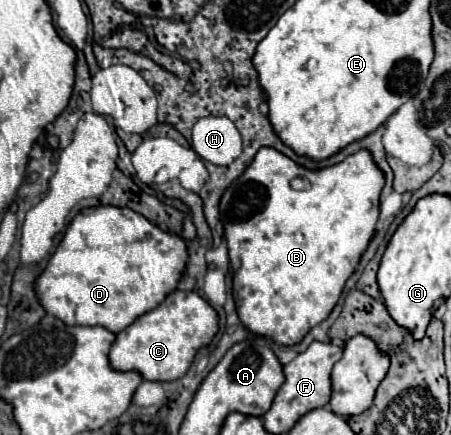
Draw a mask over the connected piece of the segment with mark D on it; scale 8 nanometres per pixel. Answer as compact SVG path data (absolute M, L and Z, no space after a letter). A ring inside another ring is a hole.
M99 205L81 209L69 223L47 269L35 279L35 295L43 309L65 325L101 325L111 333L129 327L139 315L155 309L175 291L187 261L187 247L179 235L165 233L133 209Z

